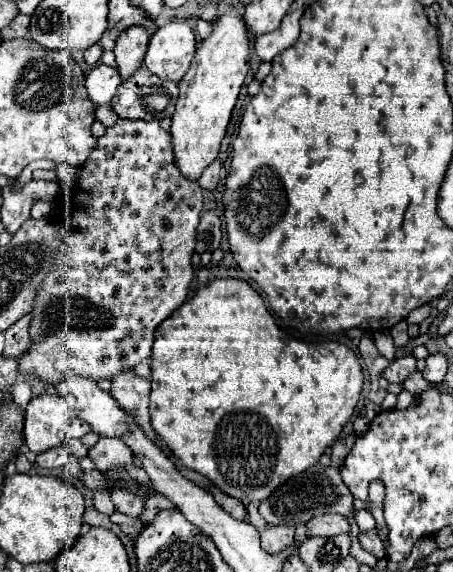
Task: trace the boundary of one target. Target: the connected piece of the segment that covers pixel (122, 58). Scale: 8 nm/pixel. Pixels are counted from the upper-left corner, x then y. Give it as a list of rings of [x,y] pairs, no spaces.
[[[131,26],[123,30],[113,48],[117,58],[117,70],[121,80],[127,80],[135,70],[143,66],[143,56],[149,44],[149,32],[143,26]]]

